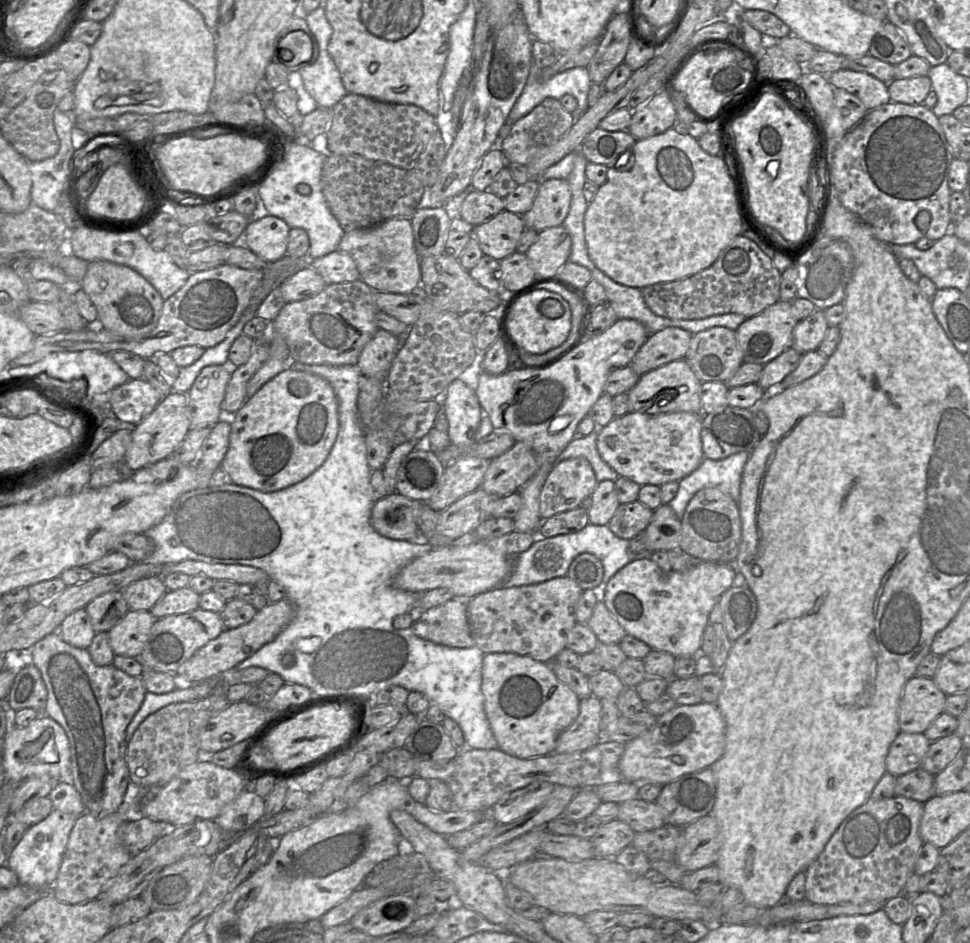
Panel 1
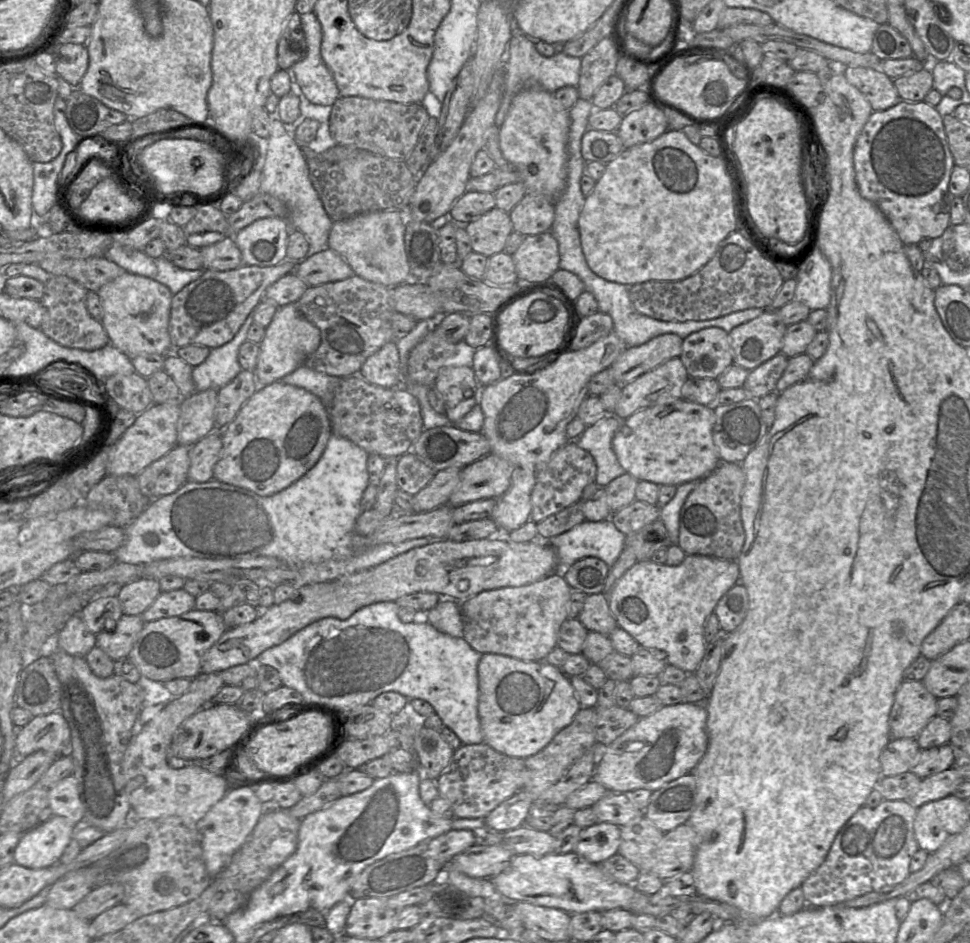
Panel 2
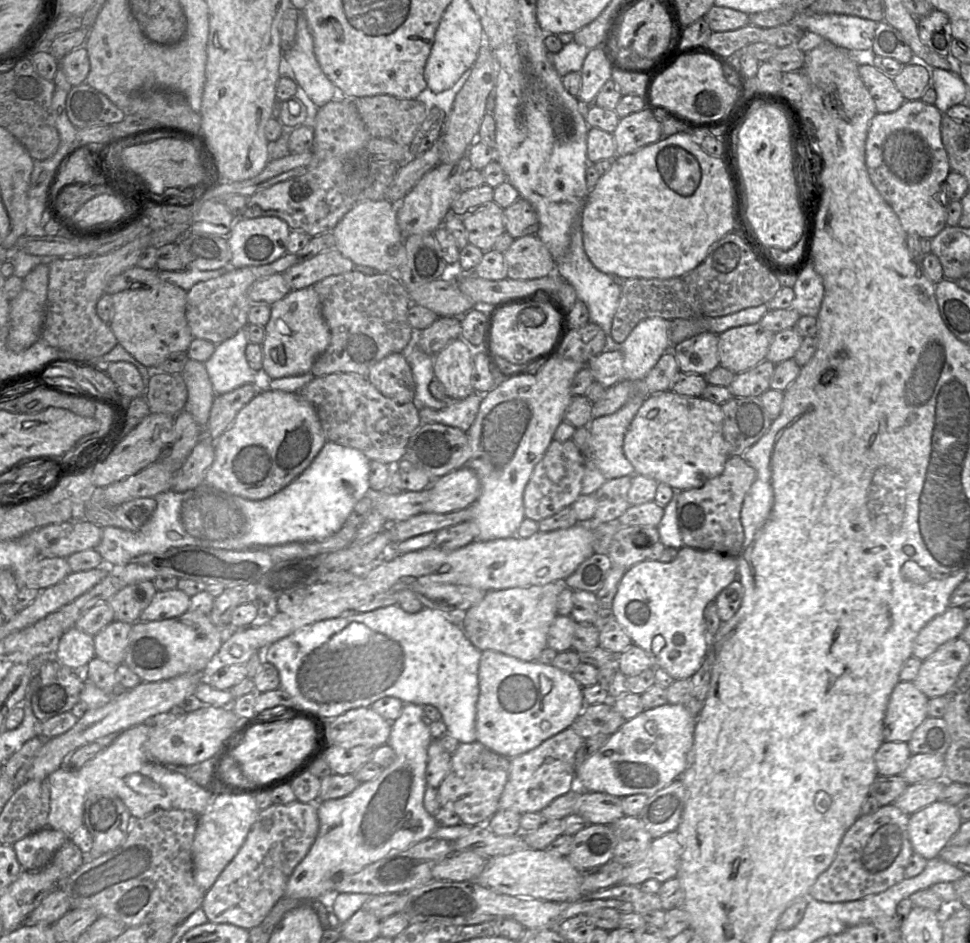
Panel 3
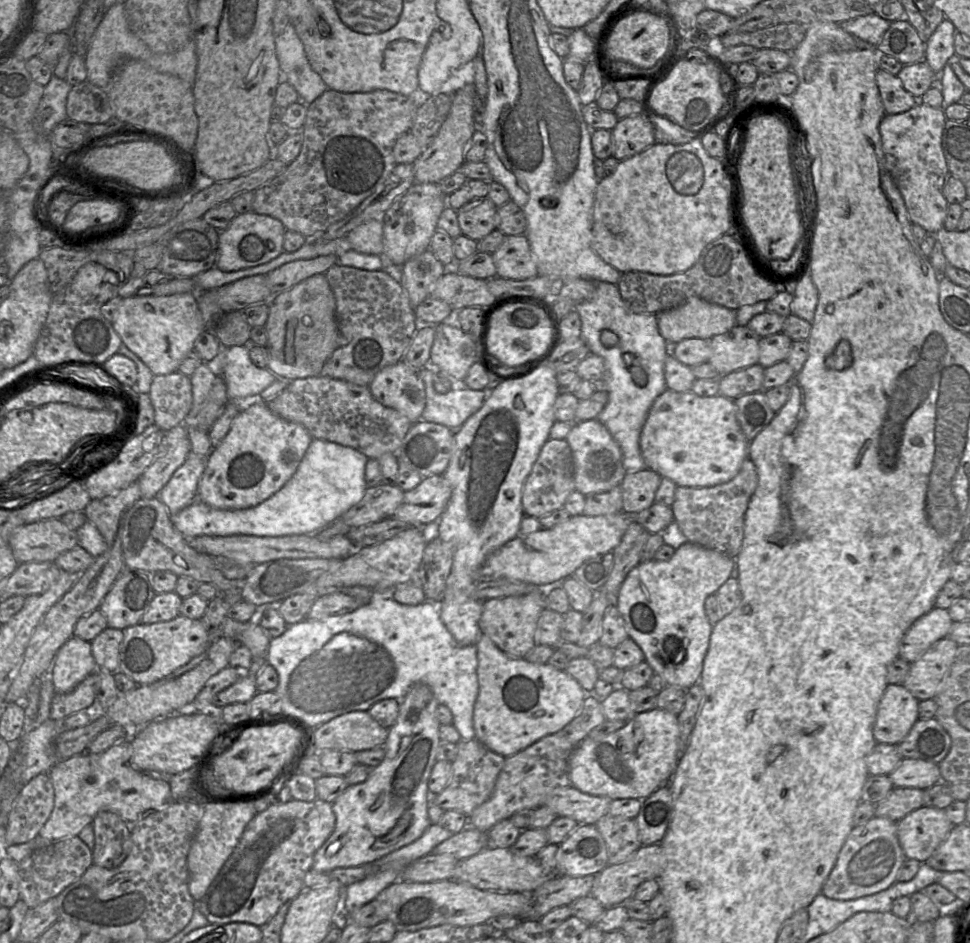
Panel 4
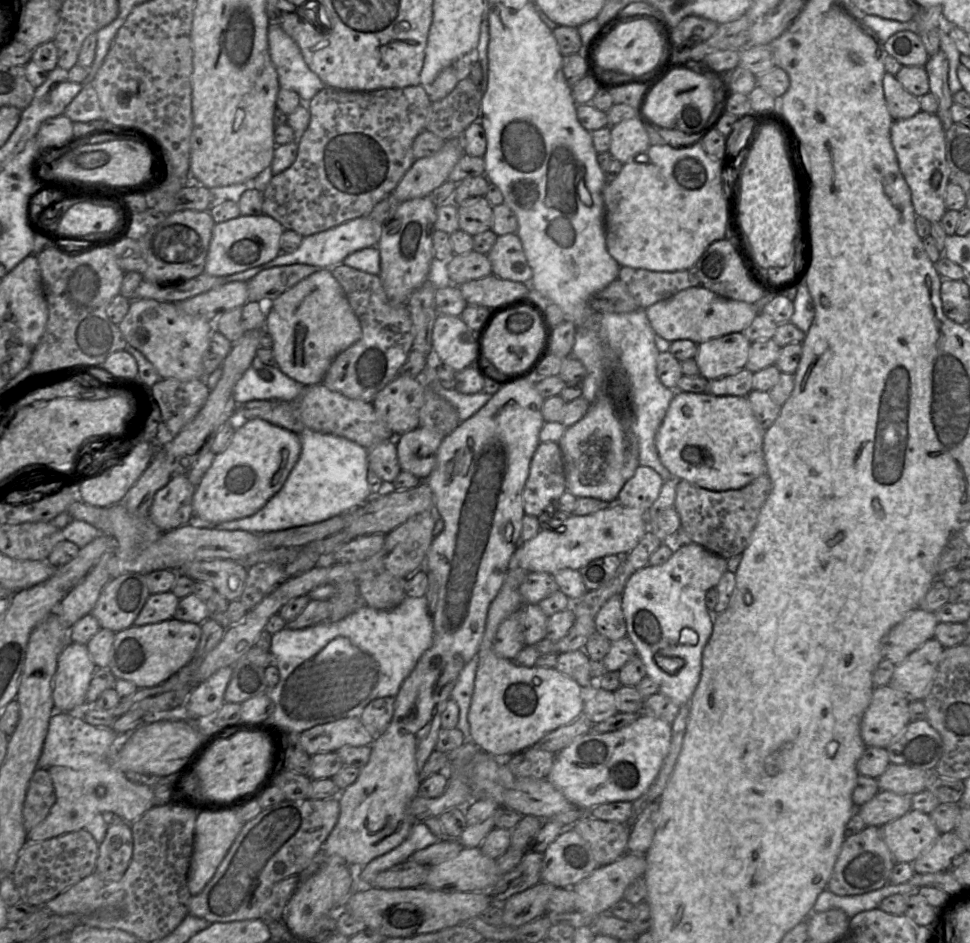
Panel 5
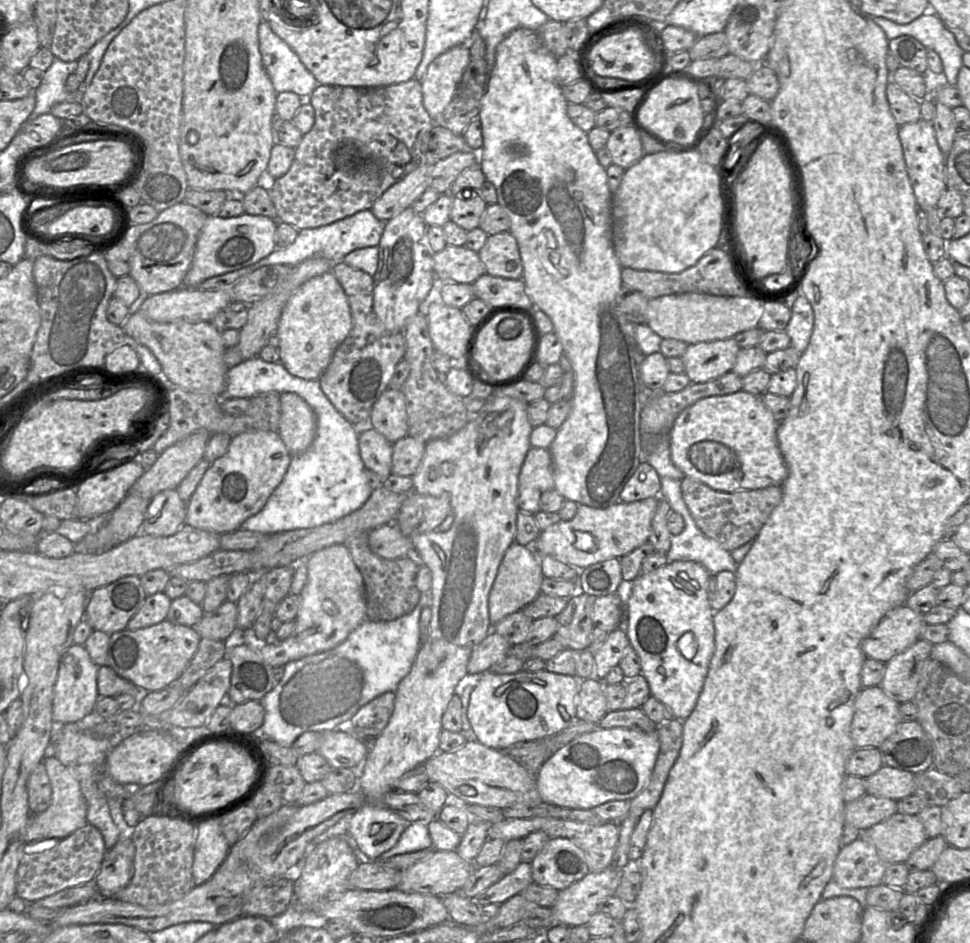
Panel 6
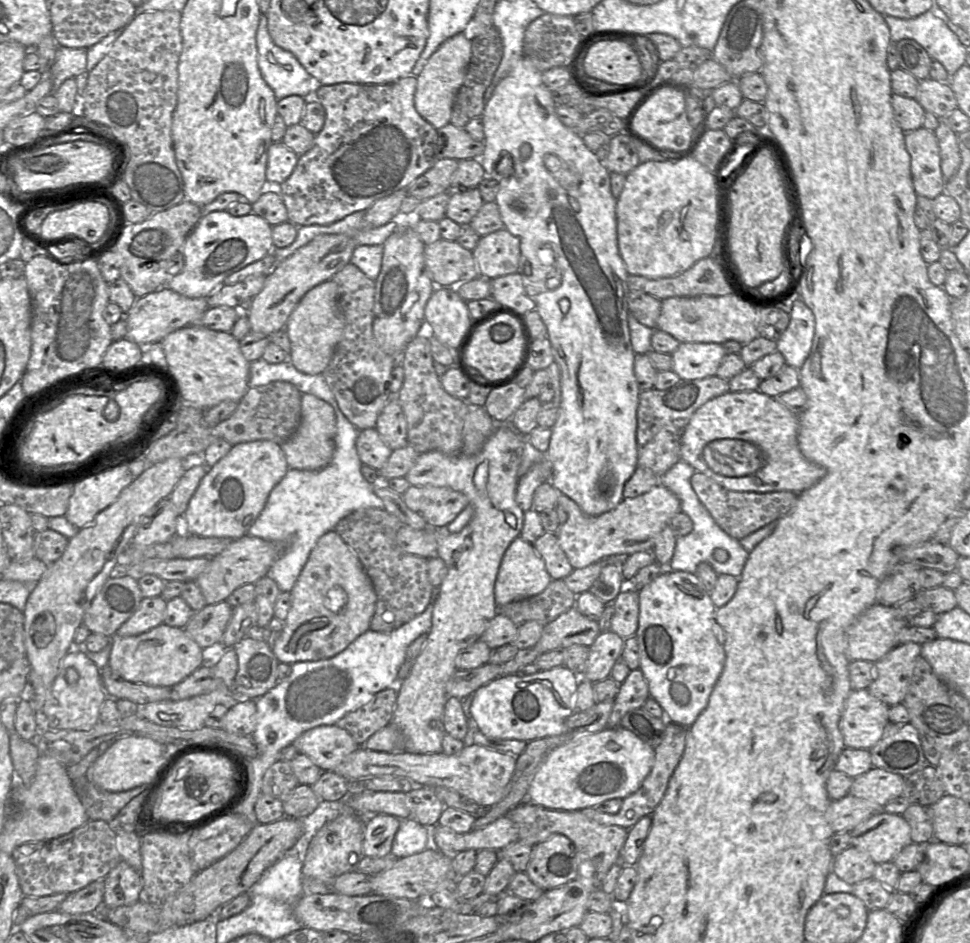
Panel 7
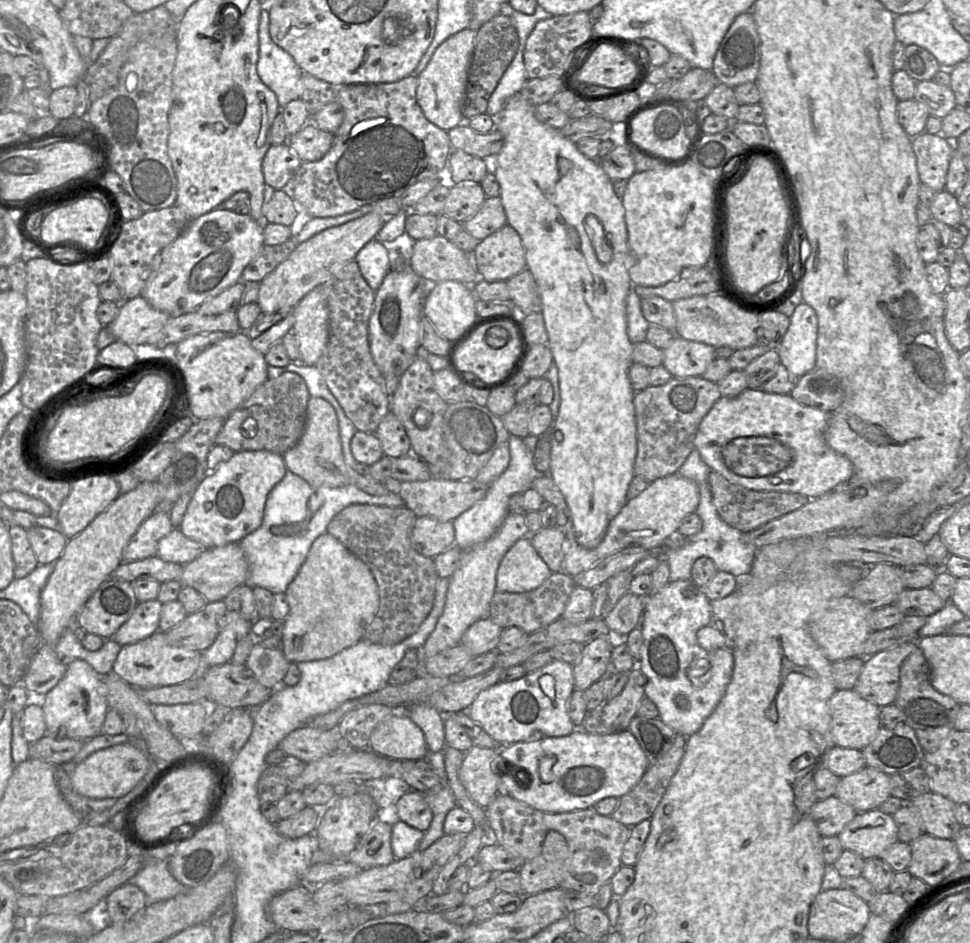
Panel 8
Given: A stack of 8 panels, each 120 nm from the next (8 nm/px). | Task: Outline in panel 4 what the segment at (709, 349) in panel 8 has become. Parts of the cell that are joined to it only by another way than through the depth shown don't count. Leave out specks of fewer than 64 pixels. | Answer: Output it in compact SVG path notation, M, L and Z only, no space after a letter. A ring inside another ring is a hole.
M736 325L710 339L712 354L708 362L720 376L758 363L760 337L747 326Z

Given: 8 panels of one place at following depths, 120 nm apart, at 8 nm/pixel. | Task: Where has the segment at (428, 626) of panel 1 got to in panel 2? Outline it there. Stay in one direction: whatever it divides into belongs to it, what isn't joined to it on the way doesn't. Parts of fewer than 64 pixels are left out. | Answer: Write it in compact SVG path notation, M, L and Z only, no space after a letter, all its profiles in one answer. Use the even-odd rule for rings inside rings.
M450 598L441 601L426 615L426 621L438 631L452 637L463 638L461 603Z

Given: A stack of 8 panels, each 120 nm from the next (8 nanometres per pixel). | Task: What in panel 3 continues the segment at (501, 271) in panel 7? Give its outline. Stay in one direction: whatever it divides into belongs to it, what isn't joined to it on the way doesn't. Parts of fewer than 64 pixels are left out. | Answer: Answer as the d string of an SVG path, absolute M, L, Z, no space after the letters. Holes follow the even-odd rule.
M536 234L514 239L503 255L508 278L527 280L555 273L556 261Z

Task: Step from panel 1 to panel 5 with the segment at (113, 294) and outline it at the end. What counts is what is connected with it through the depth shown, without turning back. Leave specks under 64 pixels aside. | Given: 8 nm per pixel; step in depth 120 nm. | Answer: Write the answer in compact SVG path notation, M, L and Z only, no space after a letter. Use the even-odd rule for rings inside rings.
M140 299L130 302L129 310L118 327L128 345L140 351L153 364L161 378L200 379L205 383L203 356L210 351L210 339L214 331L213 321L189 315L180 310L173 302Z

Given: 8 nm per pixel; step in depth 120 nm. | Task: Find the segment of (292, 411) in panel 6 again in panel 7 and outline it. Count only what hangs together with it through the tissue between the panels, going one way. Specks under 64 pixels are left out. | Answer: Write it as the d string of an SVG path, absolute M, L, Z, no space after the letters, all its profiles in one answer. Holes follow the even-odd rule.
M308 393L301 396L301 422L294 435L281 446L290 469L317 471L332 460L335 450L336 417L326 401Z

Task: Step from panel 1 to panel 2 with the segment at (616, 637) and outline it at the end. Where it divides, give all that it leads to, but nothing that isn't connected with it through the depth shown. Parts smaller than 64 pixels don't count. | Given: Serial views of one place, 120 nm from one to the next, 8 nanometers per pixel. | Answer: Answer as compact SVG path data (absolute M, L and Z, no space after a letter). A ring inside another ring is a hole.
M604 593L587 595L577 619L588 631L598 632L605 636L609 636L618 627Z

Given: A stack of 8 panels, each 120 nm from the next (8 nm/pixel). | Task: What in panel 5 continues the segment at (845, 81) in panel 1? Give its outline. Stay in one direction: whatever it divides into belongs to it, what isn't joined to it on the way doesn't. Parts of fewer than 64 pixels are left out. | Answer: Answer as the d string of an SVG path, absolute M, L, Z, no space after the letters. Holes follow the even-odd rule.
M884 75L883 90L888 111L894 120L907 119L921 111L919 98L908 92L894 75Z

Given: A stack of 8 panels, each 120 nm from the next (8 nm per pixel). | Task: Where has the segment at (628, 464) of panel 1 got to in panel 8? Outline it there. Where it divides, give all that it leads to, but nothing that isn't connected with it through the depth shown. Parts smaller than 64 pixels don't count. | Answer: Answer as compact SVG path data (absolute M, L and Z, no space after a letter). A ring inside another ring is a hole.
M747 388L743 392L735 396L721 396L704 416L699 424L694 446L701 455L703 461L712 469L723 475L729 482L743 486L745 488L756 491L780 491L802 494L809 499L820 497L839 485L849 481L854 472L852 462L844 455L833 450L825 440L825 430L829 421L831 412L825 412L821 409L807 406L796 401L790 394L769 393L760 389Z

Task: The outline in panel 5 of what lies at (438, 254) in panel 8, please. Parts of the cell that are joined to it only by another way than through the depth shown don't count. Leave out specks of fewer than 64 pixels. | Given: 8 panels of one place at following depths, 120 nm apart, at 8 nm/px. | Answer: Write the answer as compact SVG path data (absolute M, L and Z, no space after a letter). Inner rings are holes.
M472 250L465 254L454 254L447 262L450 282L461 285L492 274L492 266L487 254Z

